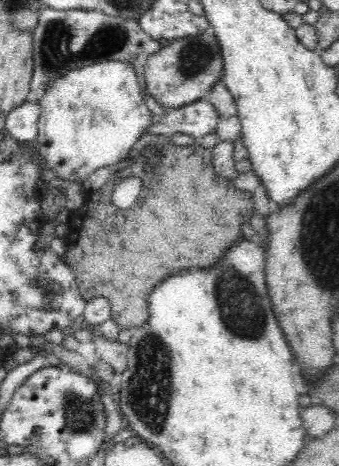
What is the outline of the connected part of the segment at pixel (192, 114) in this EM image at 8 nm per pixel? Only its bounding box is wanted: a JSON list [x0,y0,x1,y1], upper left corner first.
[146,99,219,141]

